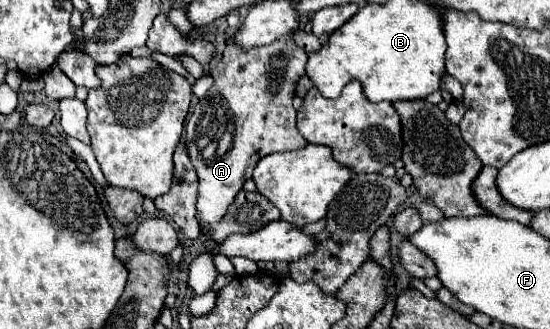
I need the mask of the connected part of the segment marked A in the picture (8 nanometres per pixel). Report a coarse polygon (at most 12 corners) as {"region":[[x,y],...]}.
{"region":[[292,37],[226,41],[186,123],[196,219],[224,219],[262,157],[306,147]]}

